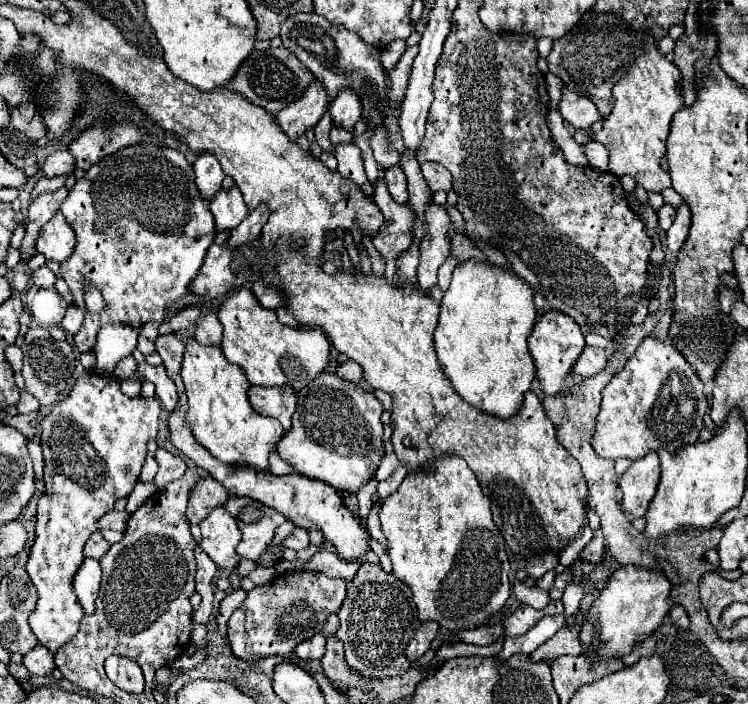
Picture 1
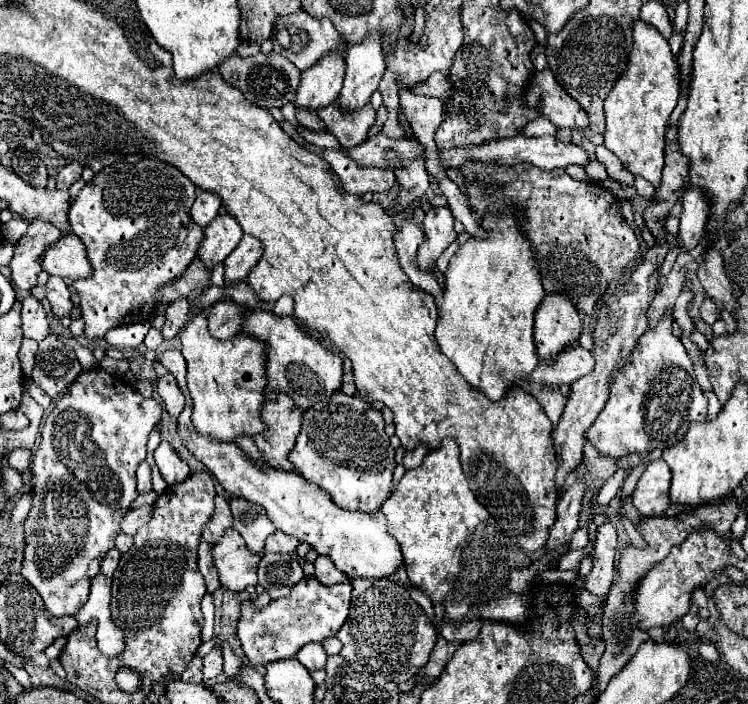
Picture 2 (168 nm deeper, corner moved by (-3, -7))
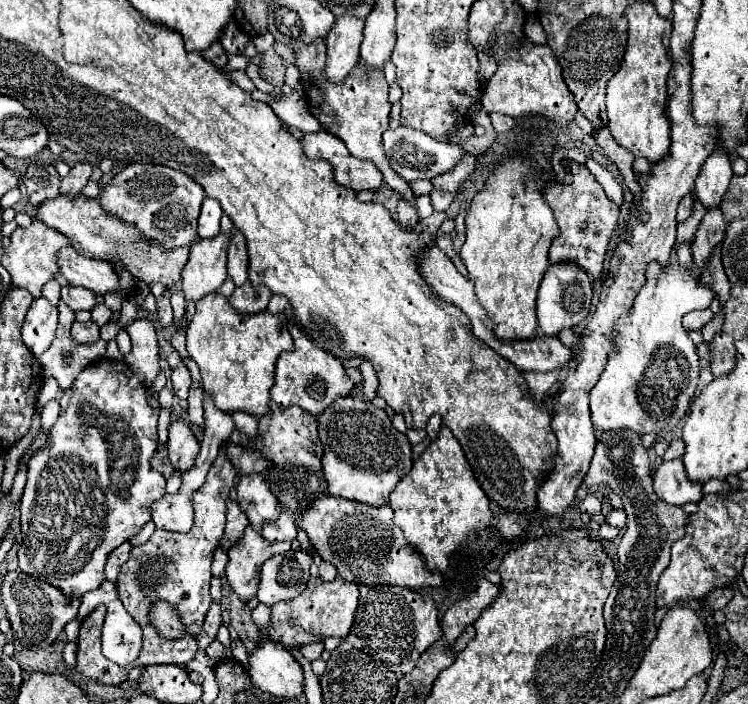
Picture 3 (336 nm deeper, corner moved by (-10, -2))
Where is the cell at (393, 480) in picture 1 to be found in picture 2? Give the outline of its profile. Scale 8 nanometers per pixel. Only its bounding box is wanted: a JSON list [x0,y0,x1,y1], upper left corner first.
[403,446,427,470]

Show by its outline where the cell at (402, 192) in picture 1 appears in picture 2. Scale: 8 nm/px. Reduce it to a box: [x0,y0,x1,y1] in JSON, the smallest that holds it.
[323,150,397,196]

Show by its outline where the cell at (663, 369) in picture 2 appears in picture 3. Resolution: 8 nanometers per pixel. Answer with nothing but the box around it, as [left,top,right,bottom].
[590,263,716,439]

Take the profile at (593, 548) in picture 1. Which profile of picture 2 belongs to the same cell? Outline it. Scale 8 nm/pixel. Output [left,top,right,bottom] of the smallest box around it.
[583,524,617,596]

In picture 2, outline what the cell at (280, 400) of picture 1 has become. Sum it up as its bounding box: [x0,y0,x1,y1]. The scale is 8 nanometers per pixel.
[255,394,303,470]

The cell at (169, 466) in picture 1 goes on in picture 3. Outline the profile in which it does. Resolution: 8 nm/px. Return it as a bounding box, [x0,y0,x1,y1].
[168,419,200,471]

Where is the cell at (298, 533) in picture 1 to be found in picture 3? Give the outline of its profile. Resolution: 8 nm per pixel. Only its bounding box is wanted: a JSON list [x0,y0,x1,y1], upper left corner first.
[260,511,296,541]

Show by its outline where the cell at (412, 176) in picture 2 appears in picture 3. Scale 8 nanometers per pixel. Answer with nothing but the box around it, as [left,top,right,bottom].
[396,199,418,229]

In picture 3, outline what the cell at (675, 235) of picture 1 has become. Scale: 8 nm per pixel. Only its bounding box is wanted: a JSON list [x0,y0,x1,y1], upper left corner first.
[694,145,732,207]

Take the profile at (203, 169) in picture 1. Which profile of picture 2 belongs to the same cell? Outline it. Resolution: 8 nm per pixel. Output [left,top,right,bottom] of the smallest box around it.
[191,188,221,226]

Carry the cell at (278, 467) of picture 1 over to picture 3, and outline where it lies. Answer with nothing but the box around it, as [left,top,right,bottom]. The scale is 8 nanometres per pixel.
[232,411,258,437]

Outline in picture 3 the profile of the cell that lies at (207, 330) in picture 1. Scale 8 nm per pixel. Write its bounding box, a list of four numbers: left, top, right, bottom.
[230,281,272,313]

